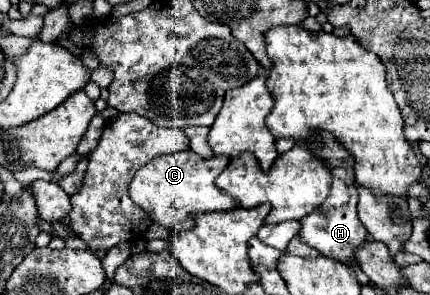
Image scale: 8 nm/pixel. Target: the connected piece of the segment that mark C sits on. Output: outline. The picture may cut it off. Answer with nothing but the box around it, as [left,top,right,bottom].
[130,151,238,233]

